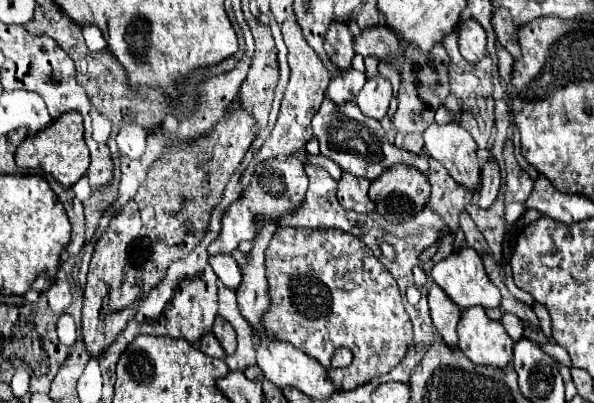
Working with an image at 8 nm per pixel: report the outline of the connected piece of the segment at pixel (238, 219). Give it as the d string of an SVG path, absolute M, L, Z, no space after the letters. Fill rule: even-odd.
M292 155L290 159L268 159L260 165L256 165L256 173L254 179L250 183L250 187L244 191L242 199L238 199L236 203L232 203L224 217L222 217L222 233L220 237L208 247L210 257L214 255L224 255L224 253L232 253L240 241L244 239L254 239L256 233L260 233L260 227L256 223L258 215L264 217L276 217L278 221L294 211L298 211L298 207L302 207L304 197L308 191L308 177L304 173L304 163Z

